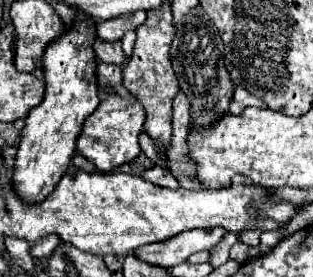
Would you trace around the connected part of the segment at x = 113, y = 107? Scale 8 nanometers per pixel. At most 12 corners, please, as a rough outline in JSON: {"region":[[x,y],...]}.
{"region":[[106,96],[76,150],[100,172],[140,154],[146,112]]}

